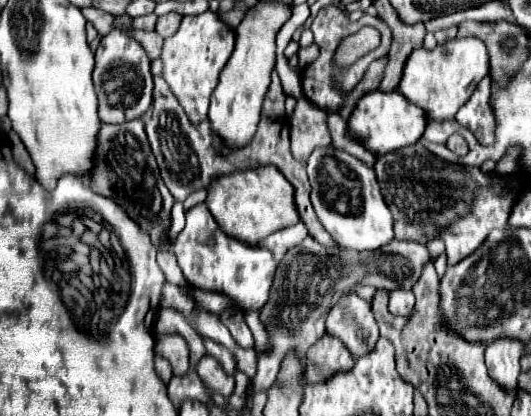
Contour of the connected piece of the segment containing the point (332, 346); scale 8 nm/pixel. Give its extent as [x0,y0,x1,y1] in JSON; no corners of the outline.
[305,334,353,384]

